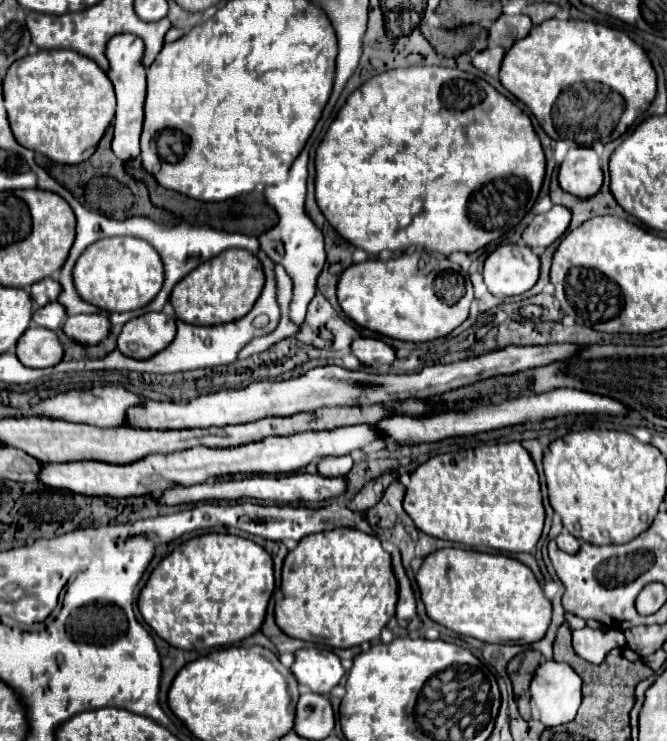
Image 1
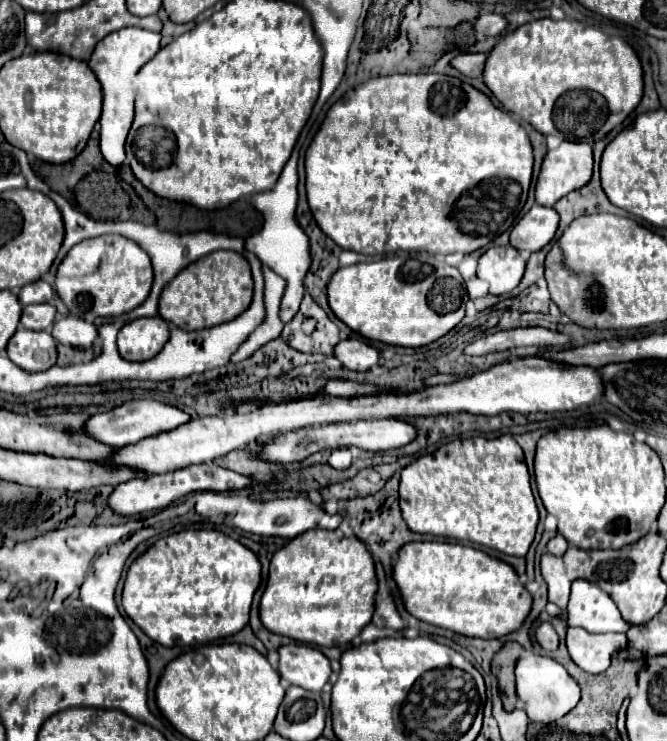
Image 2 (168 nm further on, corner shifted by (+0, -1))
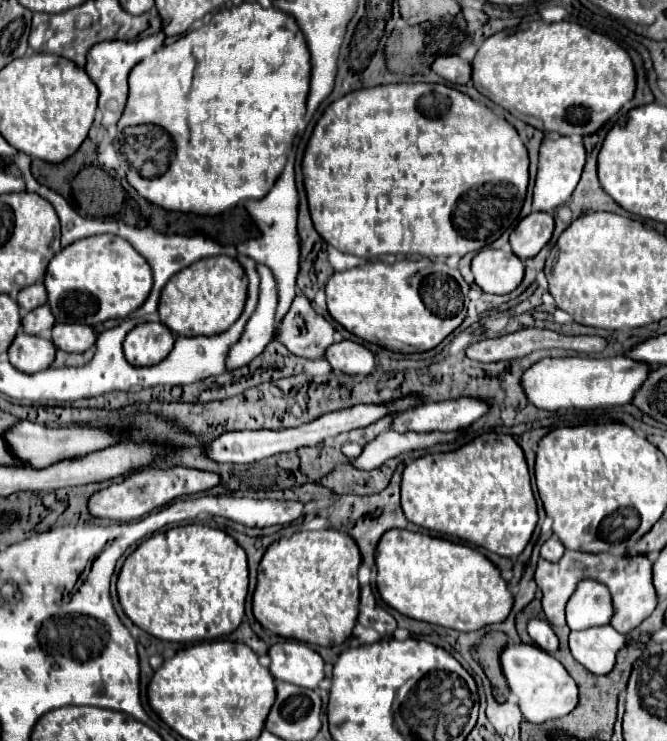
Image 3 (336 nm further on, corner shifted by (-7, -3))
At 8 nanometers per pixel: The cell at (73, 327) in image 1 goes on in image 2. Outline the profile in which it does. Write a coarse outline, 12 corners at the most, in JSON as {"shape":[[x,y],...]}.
{"shape":[[60,317],[54,339],[62,345],[88,349],[98,337],[94,323]]}

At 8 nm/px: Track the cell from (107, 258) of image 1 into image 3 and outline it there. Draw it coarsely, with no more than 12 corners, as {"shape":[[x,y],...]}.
{"shape":[[115,235],[63,247],[43,277],[55,321],[139,309],[149,263]]}

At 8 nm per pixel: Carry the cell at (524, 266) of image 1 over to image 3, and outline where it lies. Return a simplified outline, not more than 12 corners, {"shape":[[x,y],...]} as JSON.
{"shape":[[483,247],[471,273],[485,293],[507,295],[525,265],[511,251]]}

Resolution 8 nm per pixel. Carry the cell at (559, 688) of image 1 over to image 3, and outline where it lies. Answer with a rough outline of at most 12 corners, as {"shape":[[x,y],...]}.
{"shape":[[507,643],[501,671],[529,723],[571,713],[577,685],[547,651]]}

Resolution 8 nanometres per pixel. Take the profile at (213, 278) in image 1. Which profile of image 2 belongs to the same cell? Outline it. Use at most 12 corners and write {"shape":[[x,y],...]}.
{"shape":[[214,251],[172,279],[158,315],[184,331],[236,319],[250,263]]}

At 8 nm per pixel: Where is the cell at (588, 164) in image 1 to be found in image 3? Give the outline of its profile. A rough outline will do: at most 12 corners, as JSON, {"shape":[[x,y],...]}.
{"shape":[[563,135],[539,147],[533,209],[551,213],[577,187],[585,149]]}

